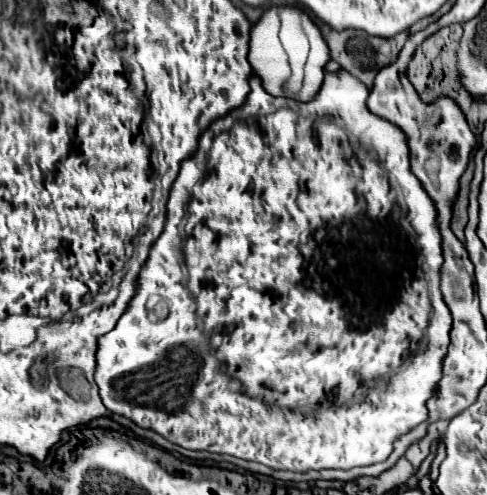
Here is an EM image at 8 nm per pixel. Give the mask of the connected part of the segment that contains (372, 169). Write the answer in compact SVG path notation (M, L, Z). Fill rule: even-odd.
M340 69L338 75L332 75L332 73L326 71L324 83L322 83L316 99L310 101L310 103L306 103L306 117L308 117L308 119L310 119L310 117L320 117L320 120L323 119L323 121L306 121L306 119L302 119L300 115L294 115L294 111L290 111L288 107L282 107L282 109L278 109L276 113L270 113L270 115L266 115L266 117L250 119L248 123L236 123L236 121L246 121L248 117L246 117L244 113L232 111L232 113L228 113L226 117L214 121L214 123L210 125L210 129L202 133L198 153L196 153L192 159L188 159L188 161L182 163L182 169L180 169L180 173L178 173L178 177L176 177L176 181L174 181L174 185L172 185L170 199L168 199L166 205L167 216L164 230L155 241L154 247L152 247L152 251L150 251L150 257L148 257L148 261L146 261L144 267L142 267L142 273L140 273L138 279L138 293L136 293L136 297L130 301L130 307L128 307L128 311L120 317L118 325L116 325L110 333L106 333L106 335L102 335L102 337L98 339L96 383L98 383L98 387L100 387L100 397L102 397L102 401L104 401L104 405L106 405L108 411L112 411L112 413L116 413L116 415L122 415L122 417L126 417L126 419L130 419L130 421L134 421L138 427L152 429L152 431L160 433L164 439L168 439L168 441L172 441L172 443L176 443L176 445L180 445L180 447L184 447L184 449L210 451L210 453L226 453L226 455L232 455L232 457L238 457L238 459L262 463L262 465L272 467L274 470L298 471L298 473L306 473L306 471L310 470L320 471L321 469L352 469L352 467L362 467L362 465L380 463L380 461L384 461L384 459L392 453L392 443L394 443L400 435L408 433L410 429L414 429L416 425L420 425L422 421L428 419L426 399L430 397L430 393L434 391L434 385L436 385L436 383L440 381L440 377L442 377L442 359L444 359L446 347L448 347L448 343L450 343L448 333L450 333L450 327L452 327L450 311L446 309L446 305L444 305L444 301L442 301L442 297L440 297L440 293L438 293L440 265L442 265L442 261L444 261L444 259L442 259L442 247L440 247L440 245L442 245L442 237L440 237L438 227L436 227L436 209L434 209L434 203L432 203L432 199L426 195L426 191L422 189L422 185L418 185L418 179L414 179L414 175L412 175L412 171L410 171L406 135L404 135L396 125L392 125L390 121L372 115L372 113L366 109L366 99L368 99L368 89L364 87L364 83L360 83L356 77L352 77L348 71ZM206 153L210 153L210 159L208 159L208 171L210 171L210 175L208 175L208 177L204 177L204 175L206 175ZM184 219L188 219L188 221L186 221L184 241L182 241L182 229L180 229L180 225L182 225ZM394 221L400 221L402 229L404 229L408 235L412 233L412 239L416 239L416 233L418 233L418 245L414 243L414 251L420 251L420 253L412 253L412 249L406 245L406 239L404 239L404 235L400 233L400 229L396 227ZM390 281L394 281L394 289L382 289L382 285L390 285Z

